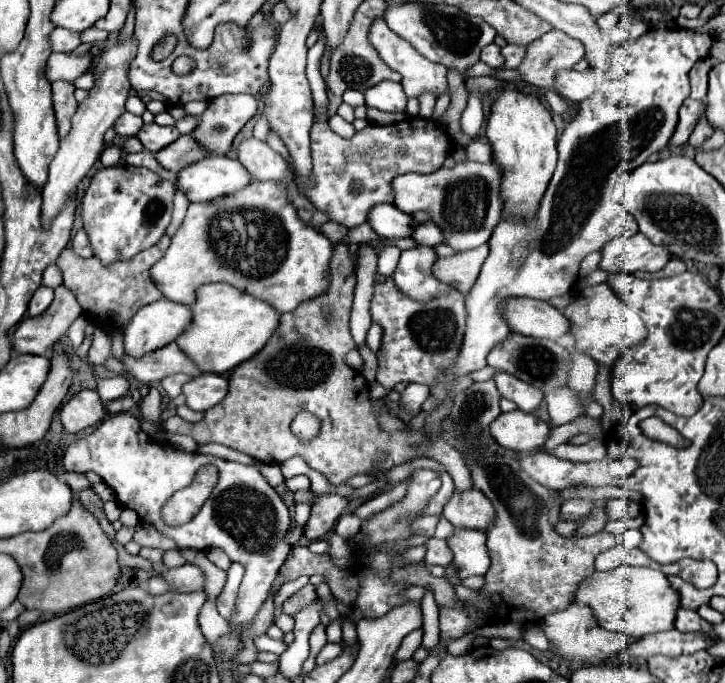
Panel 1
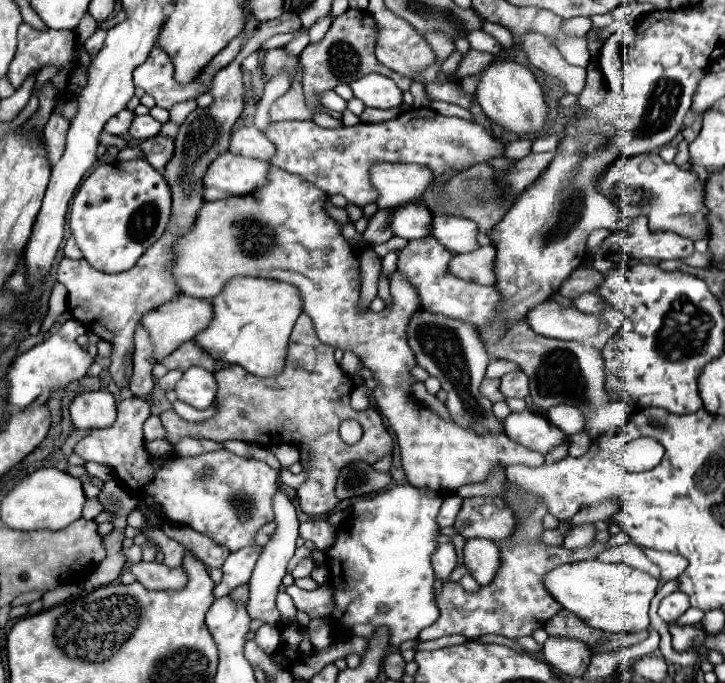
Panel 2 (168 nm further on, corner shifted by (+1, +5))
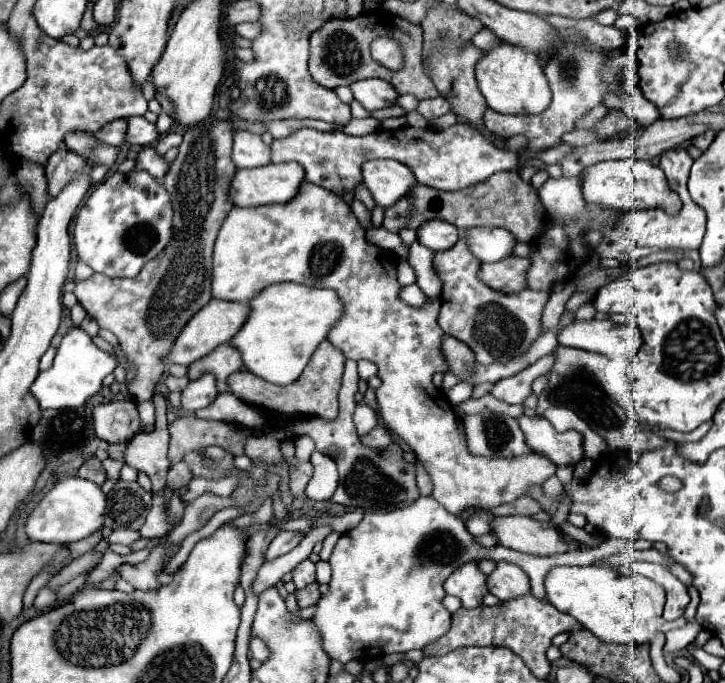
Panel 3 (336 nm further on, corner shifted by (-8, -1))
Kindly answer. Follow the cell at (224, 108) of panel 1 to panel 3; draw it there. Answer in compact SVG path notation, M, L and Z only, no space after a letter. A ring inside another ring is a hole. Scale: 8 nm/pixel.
M205 121L183 133L179 155L161 185L173 203L173 237L135 279L111 279L93 273L75 287L77 301L93 315L99 327L109 329L137 367L137 377L127 385L129 395L141 403L153 397L161 375L167 371L163 357L171 351L183 325L211 301L213 243L227 213L235 207L229 199L235 165L231 161L233 127L227 121Z

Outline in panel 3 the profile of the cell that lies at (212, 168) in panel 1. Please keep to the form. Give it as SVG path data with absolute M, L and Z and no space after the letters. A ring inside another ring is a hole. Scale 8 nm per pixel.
M269 163L255 169L239 169L231 183L231 199L237 207L259 207L291 201L305 171L299 163Z

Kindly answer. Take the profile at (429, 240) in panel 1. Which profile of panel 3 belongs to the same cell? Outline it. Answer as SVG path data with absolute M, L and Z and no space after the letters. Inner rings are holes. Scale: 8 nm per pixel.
M495 227L469 229L467 237L471 251L475 251L475 257L479 257L483 263L511 257L513 247L517 243L507 229L495 229Z

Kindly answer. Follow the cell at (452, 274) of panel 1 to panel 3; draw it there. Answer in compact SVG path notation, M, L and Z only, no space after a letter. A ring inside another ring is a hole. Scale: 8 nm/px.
M507 257L499 263L483 263L479 277L483 283L491 285L491 289L497 289L501 293L517 293L527 287L529 267L529 259Z

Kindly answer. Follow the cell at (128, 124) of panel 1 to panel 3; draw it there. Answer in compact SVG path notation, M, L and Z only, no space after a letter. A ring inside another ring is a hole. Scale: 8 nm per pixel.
M117 119L117 121L107 123L103 129L99 129L93 135L101 143L107 143L107 145L113 145L113 147L121 147L123 145L123 129L127 129L127 123L123 119Z

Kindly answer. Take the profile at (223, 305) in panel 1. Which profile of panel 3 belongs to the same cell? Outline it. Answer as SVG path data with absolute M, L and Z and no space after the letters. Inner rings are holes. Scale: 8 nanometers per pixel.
M277 283L249 301L249 321L233 337L231 345L241 349L245 369L277 383L293 383L309 363L313 351L327 339L333 325L343 315L343 303L331 289L315 289L299 283Z

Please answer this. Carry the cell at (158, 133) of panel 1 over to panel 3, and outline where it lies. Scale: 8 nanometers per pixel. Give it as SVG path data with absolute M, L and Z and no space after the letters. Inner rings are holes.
M129 117L127 119L127 133L125 133L125 141L131 145L151 145L153 141L157 141L159 133L155 129L153 123L149 123L145 117Z

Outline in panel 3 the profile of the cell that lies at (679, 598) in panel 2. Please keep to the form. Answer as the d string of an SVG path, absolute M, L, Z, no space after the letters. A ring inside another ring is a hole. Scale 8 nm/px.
M633 563L631 571L643 577L649 577L651 581L659 583L665 589L665 607L663 607L663 619L673 621L683 615L687 603L689 603L689 593L687 587L673 577L665 567L653 565L653 563Z

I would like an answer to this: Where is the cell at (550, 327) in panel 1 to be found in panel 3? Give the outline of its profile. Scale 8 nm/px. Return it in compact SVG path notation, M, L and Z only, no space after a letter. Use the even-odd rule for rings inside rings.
M609 319L599 321L573 321L559 333L563 347L575 347L583 351L601 353L607 357L637 353L643 347L641 331L635 323L617 325Z

